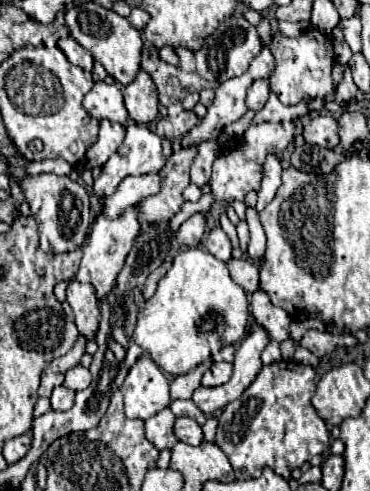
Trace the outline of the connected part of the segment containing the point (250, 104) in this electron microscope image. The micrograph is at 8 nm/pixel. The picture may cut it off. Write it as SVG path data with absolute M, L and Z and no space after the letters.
M257 80L251 84L247 90L247 108L259 112L269 98L269 82L267 80Z

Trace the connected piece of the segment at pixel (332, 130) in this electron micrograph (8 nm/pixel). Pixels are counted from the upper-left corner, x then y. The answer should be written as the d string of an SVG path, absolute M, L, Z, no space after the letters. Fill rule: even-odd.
M315 114L311 116L311 122L303 128L305 140L309 144L337 148L339 146L339 134L337 134L337 120L331 114Z

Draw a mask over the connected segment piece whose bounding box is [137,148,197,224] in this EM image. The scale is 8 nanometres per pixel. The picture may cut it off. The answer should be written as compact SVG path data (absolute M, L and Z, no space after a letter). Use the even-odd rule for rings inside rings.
M181 150L173 152L173 156L165 162L165 166L159 170L161 176L161 192L155 196L145 198L137 210L139 210L139 222L147 224L161 224L169 222L183 206L181 192L187 188L189 182L189 166L195 158L197 150Z

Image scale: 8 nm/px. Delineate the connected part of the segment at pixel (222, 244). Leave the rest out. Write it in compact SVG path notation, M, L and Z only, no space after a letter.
M213 228L205 238L205 248L219 260L227 262L231 258L231 242L221 228Z

